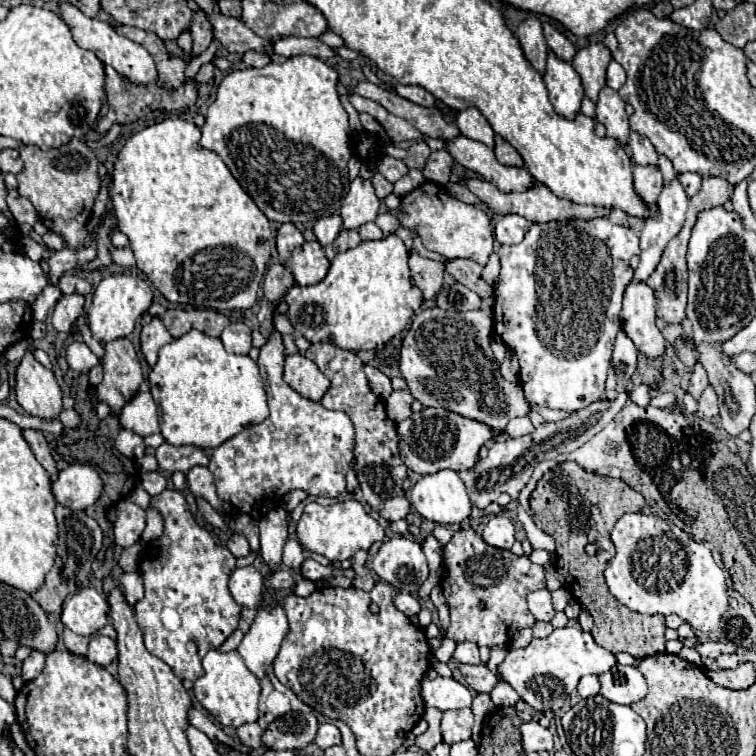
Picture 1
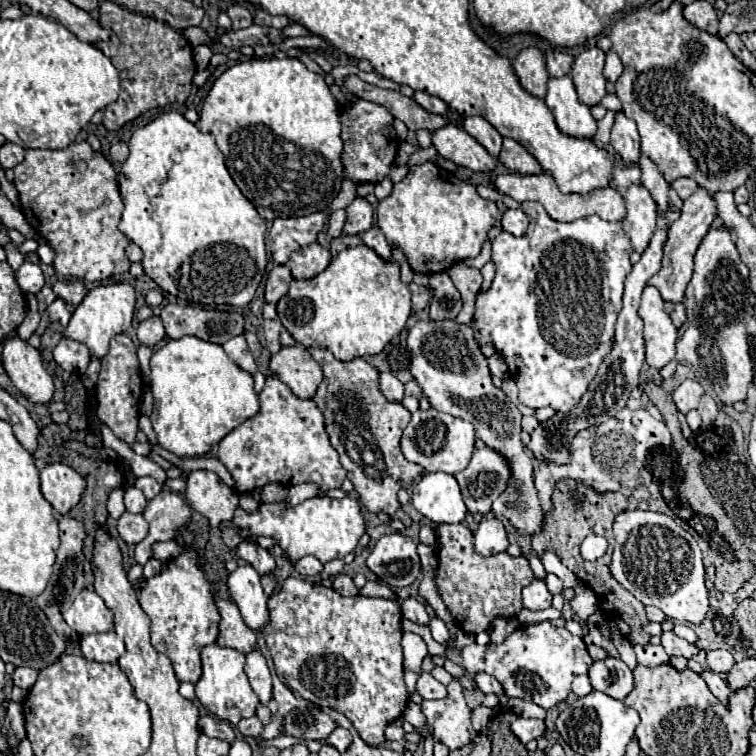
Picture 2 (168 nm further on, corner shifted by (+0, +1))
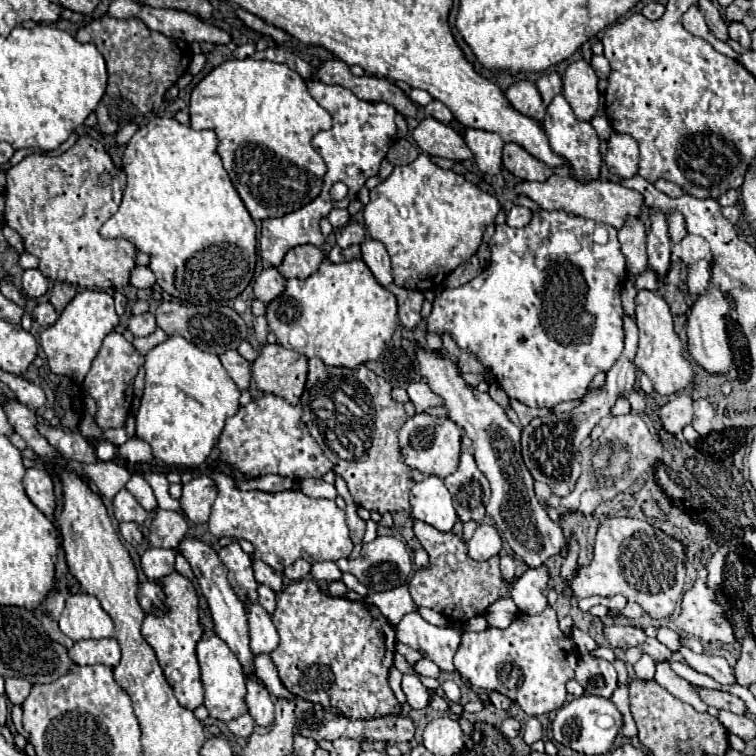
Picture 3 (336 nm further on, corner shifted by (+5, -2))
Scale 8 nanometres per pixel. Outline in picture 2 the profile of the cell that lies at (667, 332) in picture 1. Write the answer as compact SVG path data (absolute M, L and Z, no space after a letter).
M669 302L667 304L667 312L669 312L669 316L671 316L671 320L673 320L673 324L677 328L687 320L687 316L685 316L685 304L683 302Z

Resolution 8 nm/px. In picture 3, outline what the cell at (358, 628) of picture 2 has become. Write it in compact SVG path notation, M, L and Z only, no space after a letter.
M304 579L304 581L292 581L284 587L284 591L276 593L276 611L272 613L272 623L276 625L278 629L278 635L280 635L280 643L278 647L270 653L276 669L278 669L278 675L280 675L280 681L282 685L296 697L304 699L304 701L312 701L312 703L320 703L322 707L336 707L344 717L350 717L350 719L376 719L376 717L386 717L386 715L398 715L402 711L396 695L392 693L390 685L388 685L388 673L394 665L394 647L396 647L396 631L394 627L388 623L388 619L382 615L382 611L376 607L376 605L366 605L364 603L368 601L350 601L350 599L336 599L336 597L330 597L330 595L324 595L318 587L316 581L312 579Z

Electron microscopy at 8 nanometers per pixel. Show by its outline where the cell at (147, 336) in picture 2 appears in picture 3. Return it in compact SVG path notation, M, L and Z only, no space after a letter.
M144 313L144 315L134 315L128 323L128 331L134 337L148 337L156 331L156 319L152 313Z

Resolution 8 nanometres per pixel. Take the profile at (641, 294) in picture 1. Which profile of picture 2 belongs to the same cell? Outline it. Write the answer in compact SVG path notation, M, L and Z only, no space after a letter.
M645 286L639 316L645 322L645 356L651 368L661 370L675 358L677 328L665 312L665 302L655 286Z

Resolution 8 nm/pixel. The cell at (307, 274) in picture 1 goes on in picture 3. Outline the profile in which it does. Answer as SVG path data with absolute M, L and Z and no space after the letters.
M298 245L294 249L290 249L282 261L282 265L278 267L278 271L286 277L286 279L306 279L312 273L318 271L320 263L324 261L324 253L314 247L314 245Z

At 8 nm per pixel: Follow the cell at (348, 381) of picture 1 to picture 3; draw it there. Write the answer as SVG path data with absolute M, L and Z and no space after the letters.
M320 359L308 361L308 381L302 393L302 421L310 435L320 439L320 447L334 463L334 473L340 475L354 503L368 511L394 513L410 509L408 493L424 475L410 469L398 449L398 431L406 423L404 405L390 397L392 385L370 371L366 365L354 369L328 367Z

